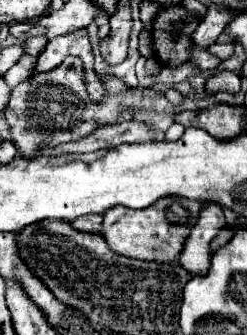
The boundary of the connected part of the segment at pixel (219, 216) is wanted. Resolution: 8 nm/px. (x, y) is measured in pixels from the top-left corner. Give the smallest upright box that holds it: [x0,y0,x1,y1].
[179,201,227,275]

